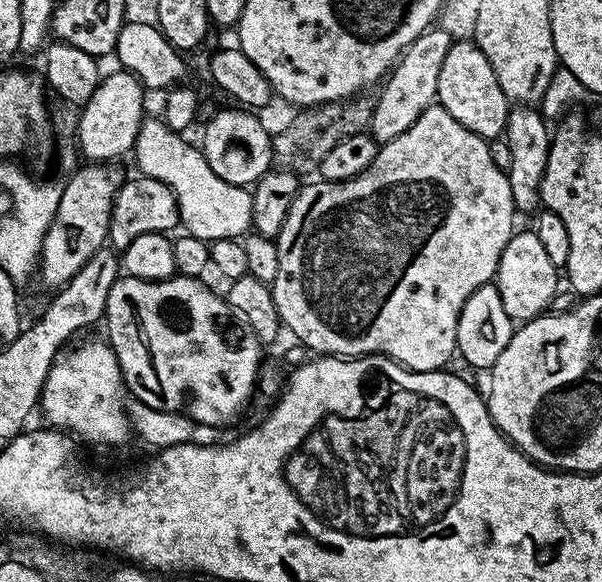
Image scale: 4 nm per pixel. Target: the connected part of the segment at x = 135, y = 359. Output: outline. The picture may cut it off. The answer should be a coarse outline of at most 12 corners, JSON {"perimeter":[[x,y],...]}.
{"perimeter":[[119,276],[133,400],[226,425],[264,345],[197,277]]}

